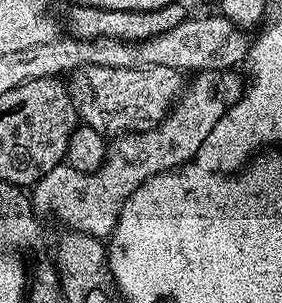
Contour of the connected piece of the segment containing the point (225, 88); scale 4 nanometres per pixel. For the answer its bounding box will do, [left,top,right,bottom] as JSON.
[30,70,242,239]

